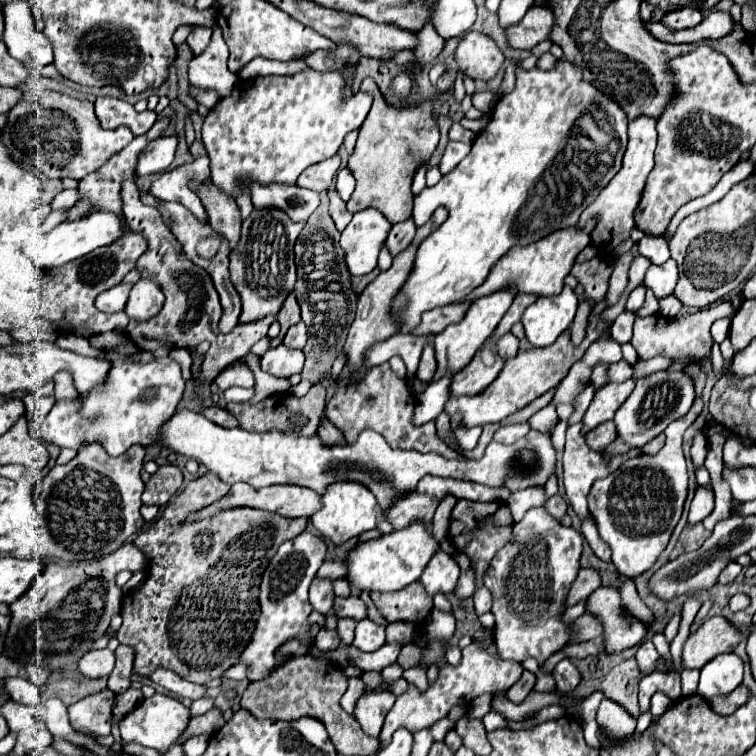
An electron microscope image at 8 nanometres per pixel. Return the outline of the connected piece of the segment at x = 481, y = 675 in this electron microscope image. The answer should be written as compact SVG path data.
M469 644L467 648L463 648L461 664L459 666L443 666L439 670L437 682L429 684L427 692L419 692L417 686L411 684L409 690L403 696L397 698L395 706L391 708L391 712L385 718L379 740L389 744L389 738L393 736L393 732L397 728L407 728L411 732L429 728L437 720L445 718L455 704L469 706L467 702L471 702L479 694L485 694L485 692L493 694L497 690L509 690L509 686L513 686L521 678L521 672L523 672L523 666L519 662L515 662L515 660L495 660L487 652L479 650L475 644Z

